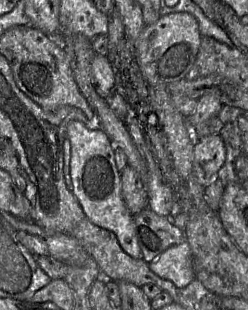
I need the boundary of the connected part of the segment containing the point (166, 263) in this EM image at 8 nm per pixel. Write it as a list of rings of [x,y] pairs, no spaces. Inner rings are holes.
[[[186,239],[179,244],[166,249],[157,258],[150,262],[149,266],[159,277],[172,281],[178,287],[185,287],[196,278],[191,247]]]

